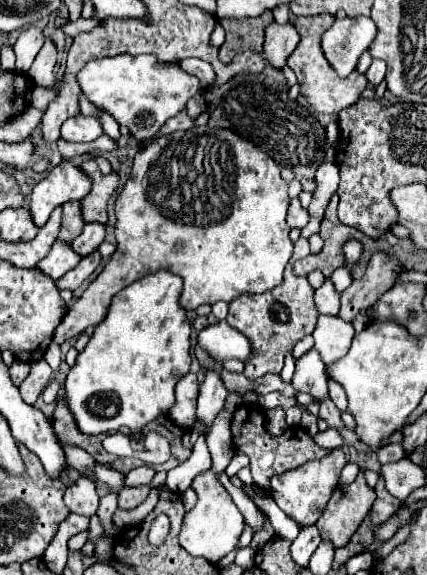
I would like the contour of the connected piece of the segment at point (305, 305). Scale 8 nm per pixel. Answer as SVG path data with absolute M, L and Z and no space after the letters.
M299 238L295 242L293 256L289 260L289 266L285 270L285 280L281 286L263 292L263 294L243 294L229 302L229 316L227 322L241 330L253 344L253 358L245 366L245 376L249 380L257 380L265 374L279 374L283 368L285 356L291 352L291 348L307 334L313 332L315 322L317 322L317 306L313 302L313 286L305 276L295 276L293 274L293 264L295 260L303 258L309 254L309 242L305 238Z

